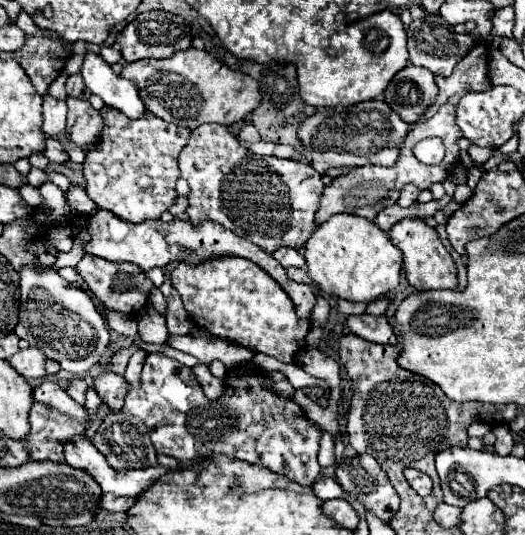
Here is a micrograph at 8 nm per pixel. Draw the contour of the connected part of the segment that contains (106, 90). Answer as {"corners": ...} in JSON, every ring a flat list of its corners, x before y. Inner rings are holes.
{"corners":[[86,54,82,64,82,78,88,90,100,96,108,108,114,108,134,120,146,114,146,106,140,100,136,86,130,80,114,74,98,54]]}

